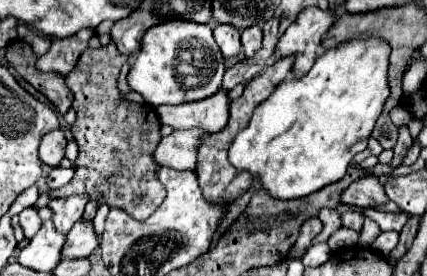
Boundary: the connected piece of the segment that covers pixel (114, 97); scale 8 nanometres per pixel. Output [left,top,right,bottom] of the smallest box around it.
[57,41,165,219]

